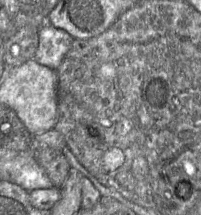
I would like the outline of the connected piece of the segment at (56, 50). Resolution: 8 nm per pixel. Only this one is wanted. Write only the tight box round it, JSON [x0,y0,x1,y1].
[33,24,73,71]

